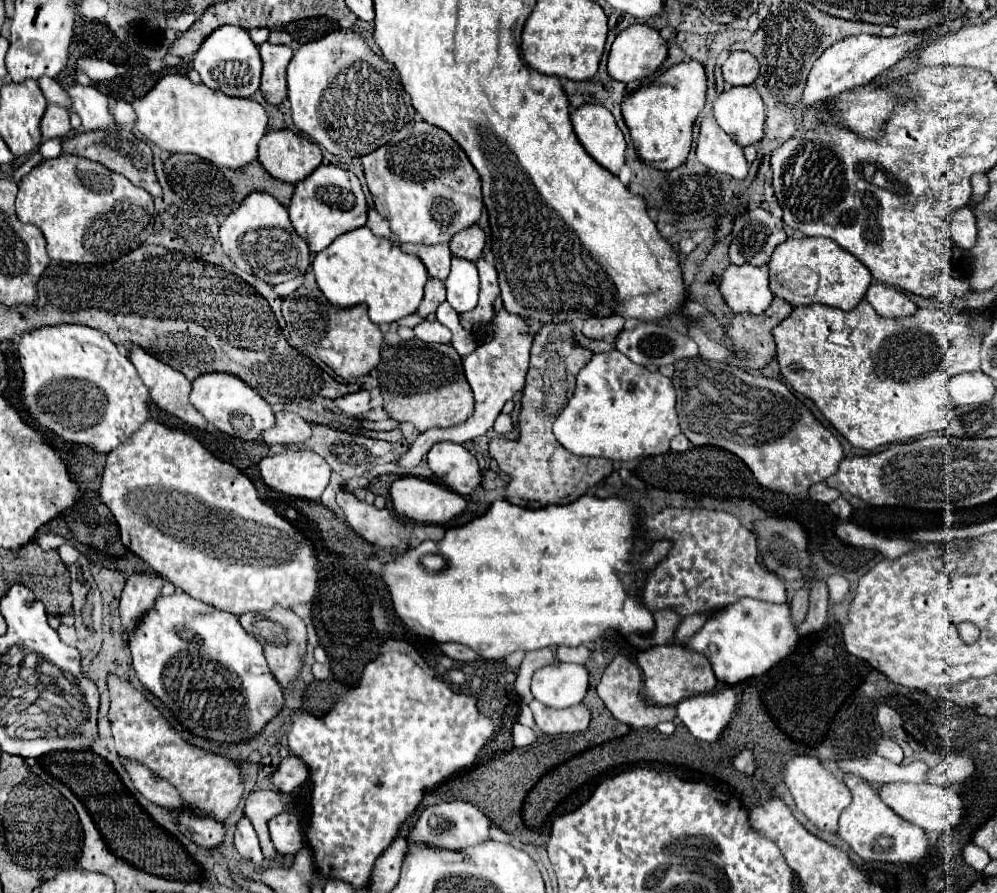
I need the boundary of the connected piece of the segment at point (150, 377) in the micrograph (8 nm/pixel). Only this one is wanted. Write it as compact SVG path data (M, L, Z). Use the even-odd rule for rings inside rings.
M130 345L130 361L134 363L136 371L138 371L138 377L142 379L142 383L148 387L150 391L150 397L152 401L166 413L182 419L184 423L196 427L196 429L206 429L206 419L192 407L192 403L188 401L188 395L190 395L190 389L192 389L192 383L180 373L180 371L174 371L172 367L168 367L166 363L154 359L152 355L148 355L142 347L138 345Z

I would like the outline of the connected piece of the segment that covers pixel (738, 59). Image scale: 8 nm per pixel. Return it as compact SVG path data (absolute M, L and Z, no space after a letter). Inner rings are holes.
M734 51L722 65L722 75L730 85L752 85L758 79L758 61L746 51Z

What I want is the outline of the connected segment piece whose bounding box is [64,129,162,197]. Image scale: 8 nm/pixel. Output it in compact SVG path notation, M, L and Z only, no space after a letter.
M100 129L100 131L76 133L74 137L64 141L64 153L76 155L82 159L90 159L90 161L98 161L98 163L106 165L110 171L126 175L134 185L146 189L152 197L162 195L162 187L160 187L160 183L154 175L154 167L152 167L152 149L148 147L148 143L138 139L134 135L134 131L130 131L130 129Z

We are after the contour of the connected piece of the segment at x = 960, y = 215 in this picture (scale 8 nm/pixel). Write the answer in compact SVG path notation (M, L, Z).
M964 207L960 211L956 211L952 215L952 223L950 223L950 229L952 229L952 239L962 247L962 249L972 249L974 243L976 243L976 217L972 213L972 209Z

